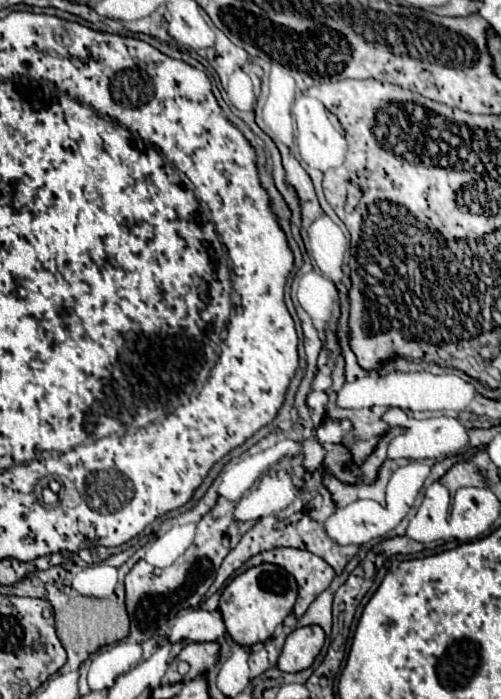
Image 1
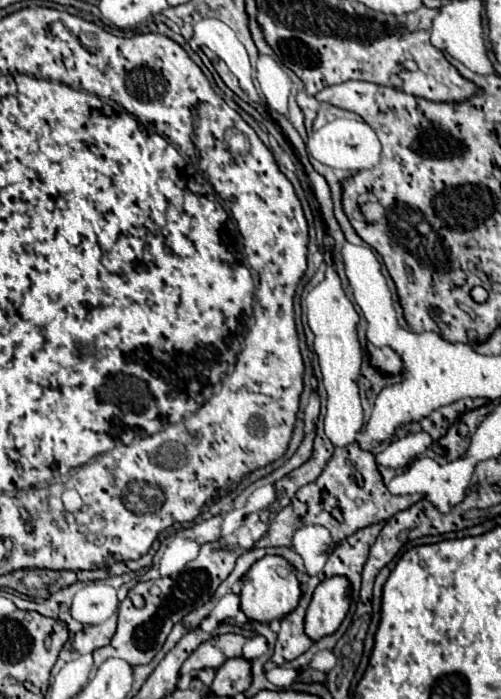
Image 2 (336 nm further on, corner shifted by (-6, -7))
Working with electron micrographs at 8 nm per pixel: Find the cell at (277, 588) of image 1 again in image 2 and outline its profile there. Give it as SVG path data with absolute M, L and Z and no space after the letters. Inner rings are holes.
M264 556L262 560L254 562L242 580L244 586L240 592L240 606L250 620L270 622L274 618L284 618L298 606L298 600L302 596L300 582L294 574L294 566L280 556Z

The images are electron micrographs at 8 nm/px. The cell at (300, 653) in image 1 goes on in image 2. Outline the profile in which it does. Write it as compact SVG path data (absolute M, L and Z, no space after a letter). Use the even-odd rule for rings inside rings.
M326 578L316 586L306 610L306 634L312 640L336 632L350 608L350 590L348 578Z

